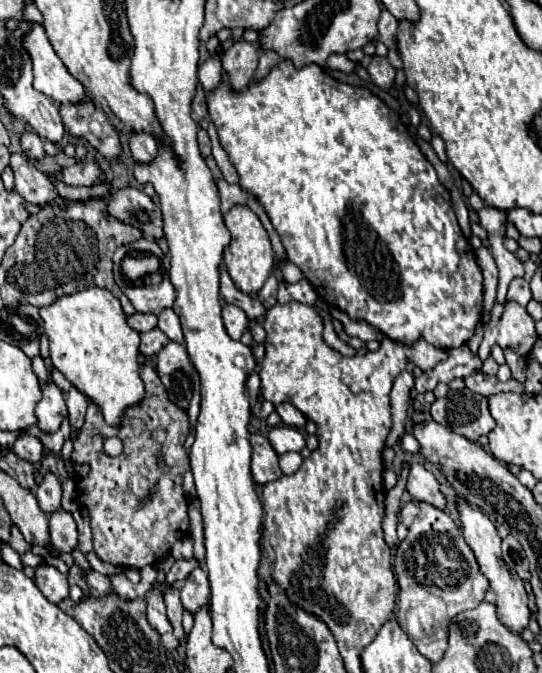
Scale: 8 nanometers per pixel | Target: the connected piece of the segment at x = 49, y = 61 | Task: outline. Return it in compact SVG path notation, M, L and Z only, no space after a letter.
M31 22L29 32L23 34L23 48L31 56L33 74L35 74L35 90L43 92L57 104L81 102L85 90L79 80L75 80L61 58L55 54L45 30L41 24Z

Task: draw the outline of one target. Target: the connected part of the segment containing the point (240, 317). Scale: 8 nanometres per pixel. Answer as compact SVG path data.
M225 306L223 308L223 322L225 322L225 328L227 328L227 334L233 338L233 340L239 340L243 336L243 332L247 330L247 316L241 308L237 306Z

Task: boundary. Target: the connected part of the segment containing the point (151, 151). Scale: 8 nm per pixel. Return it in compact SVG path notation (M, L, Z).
M131 134L131 154L139 164L151 164L157 158L157 142L149 134Z

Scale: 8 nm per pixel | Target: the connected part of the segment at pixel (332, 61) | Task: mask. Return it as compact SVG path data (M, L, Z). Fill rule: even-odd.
M331 54L327 58L327 66L331 70L341 70L341 72L353 72L355 70L355 62L347 60L347 56L343 56L343 54Z

